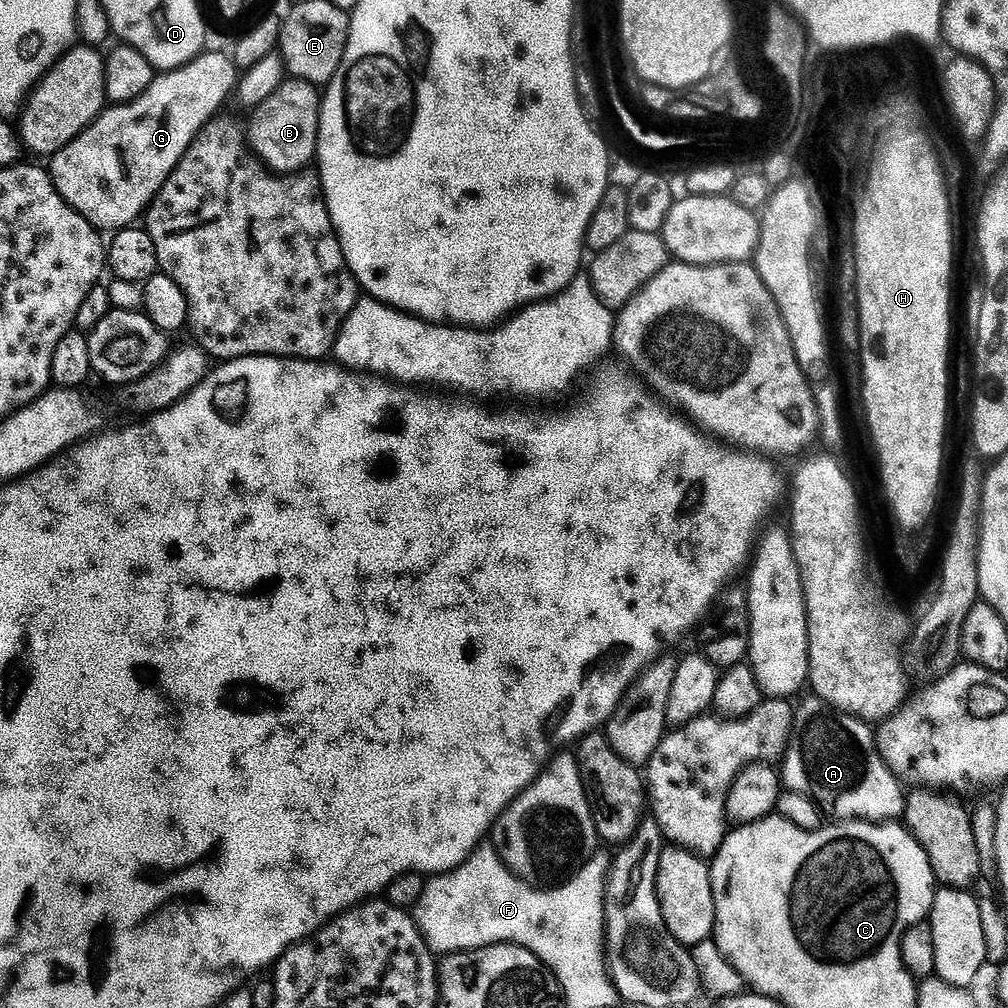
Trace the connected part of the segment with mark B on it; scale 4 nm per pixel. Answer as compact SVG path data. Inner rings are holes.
M288 78L278 90L274 90L274 94L270 94L270 98L266 98L266 102L254 109L246 140L265 169L276 174L300 174L308 168L308 163L316 160L321 103L321 93L313 85Z

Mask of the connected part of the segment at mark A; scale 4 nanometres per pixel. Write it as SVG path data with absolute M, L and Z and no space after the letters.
M811 699L798 708L799 719L792 725L792 736L782 757L782 784L789 792L808 796L825 817L835 818L836 804L856 796L872 780L872 756L868 756L864 740L852 732L852 724L859 722L857 716Z

